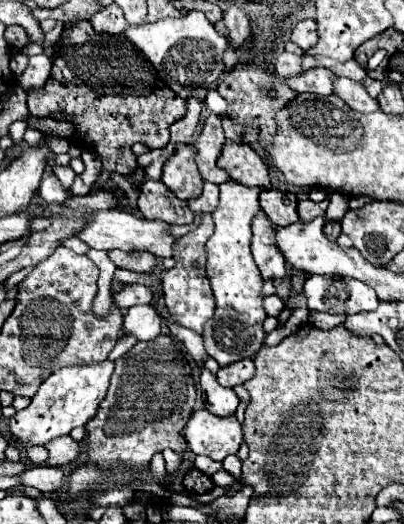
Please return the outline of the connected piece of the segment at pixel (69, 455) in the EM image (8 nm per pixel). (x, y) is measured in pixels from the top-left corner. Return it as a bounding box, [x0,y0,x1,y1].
[45,436,79,466]

